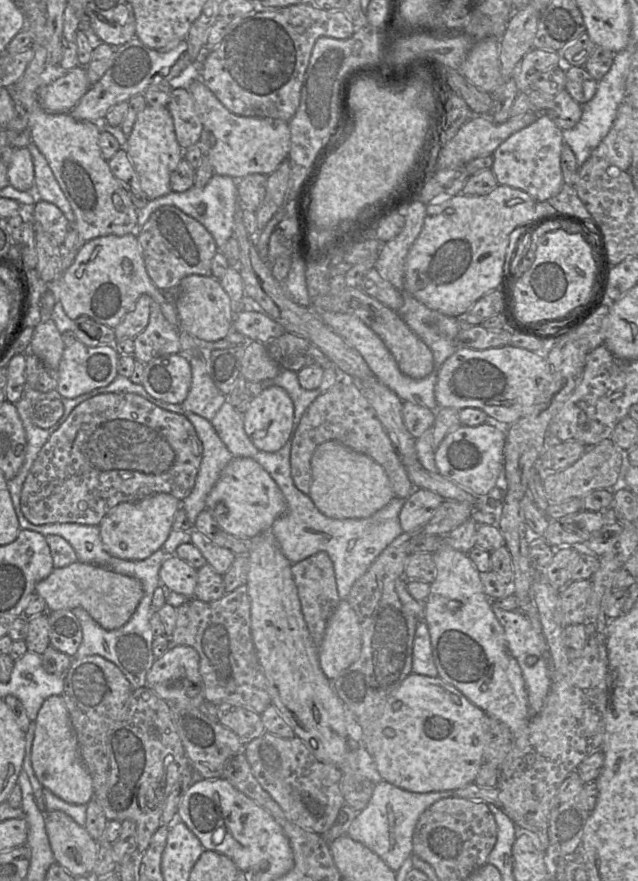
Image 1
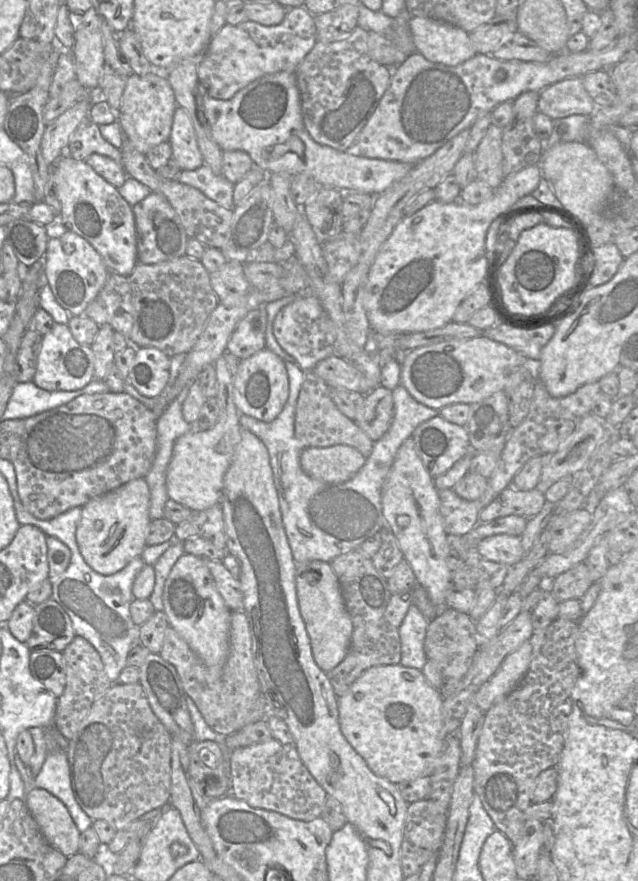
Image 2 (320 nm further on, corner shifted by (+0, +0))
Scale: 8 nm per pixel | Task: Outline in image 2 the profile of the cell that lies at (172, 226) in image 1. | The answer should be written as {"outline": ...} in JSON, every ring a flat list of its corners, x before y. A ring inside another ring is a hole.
{"outline":[[151,192,132,207,136,226,137,261,155,264,186,255,188,236,175,210,162,194]]}

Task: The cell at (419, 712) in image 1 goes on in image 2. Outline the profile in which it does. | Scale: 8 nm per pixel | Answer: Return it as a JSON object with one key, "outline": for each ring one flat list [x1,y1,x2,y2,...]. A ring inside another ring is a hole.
{"outline":[[400,663,373,666,366,669,343,696,337,697,340,730,377,776,391,783,430,777,445,751,443,700,439,690,432,687,417,668,404,667]]}

